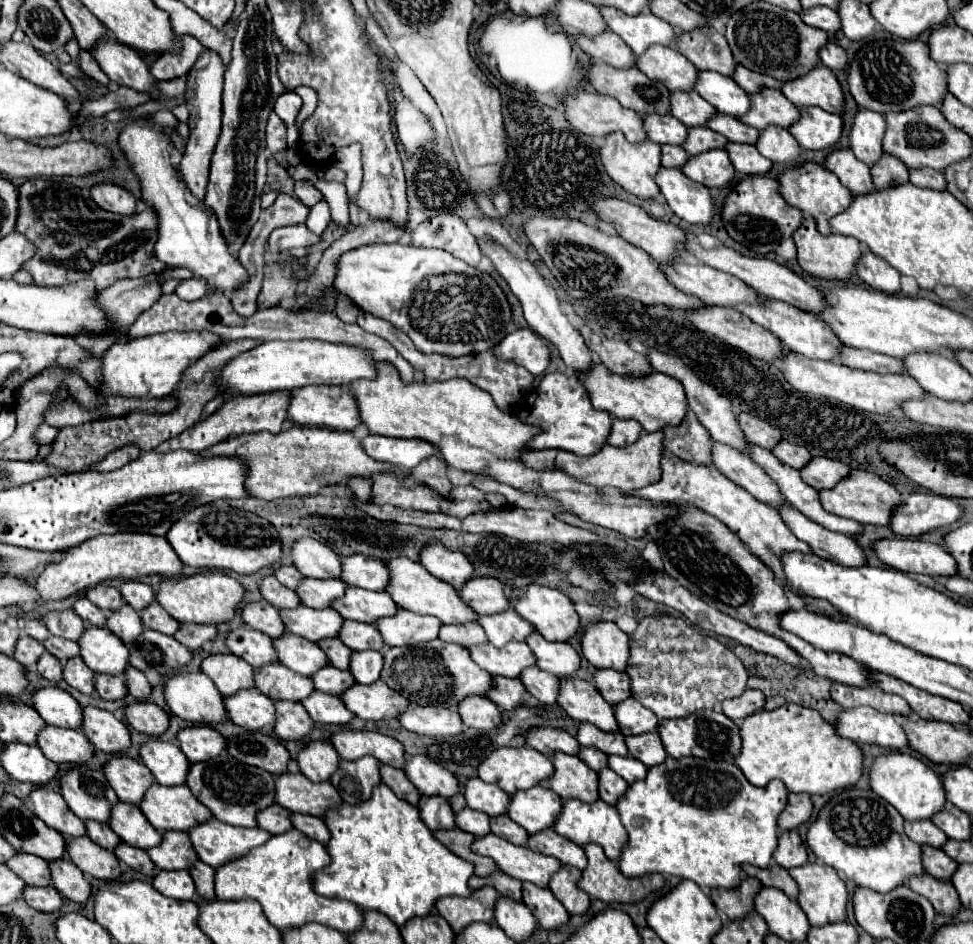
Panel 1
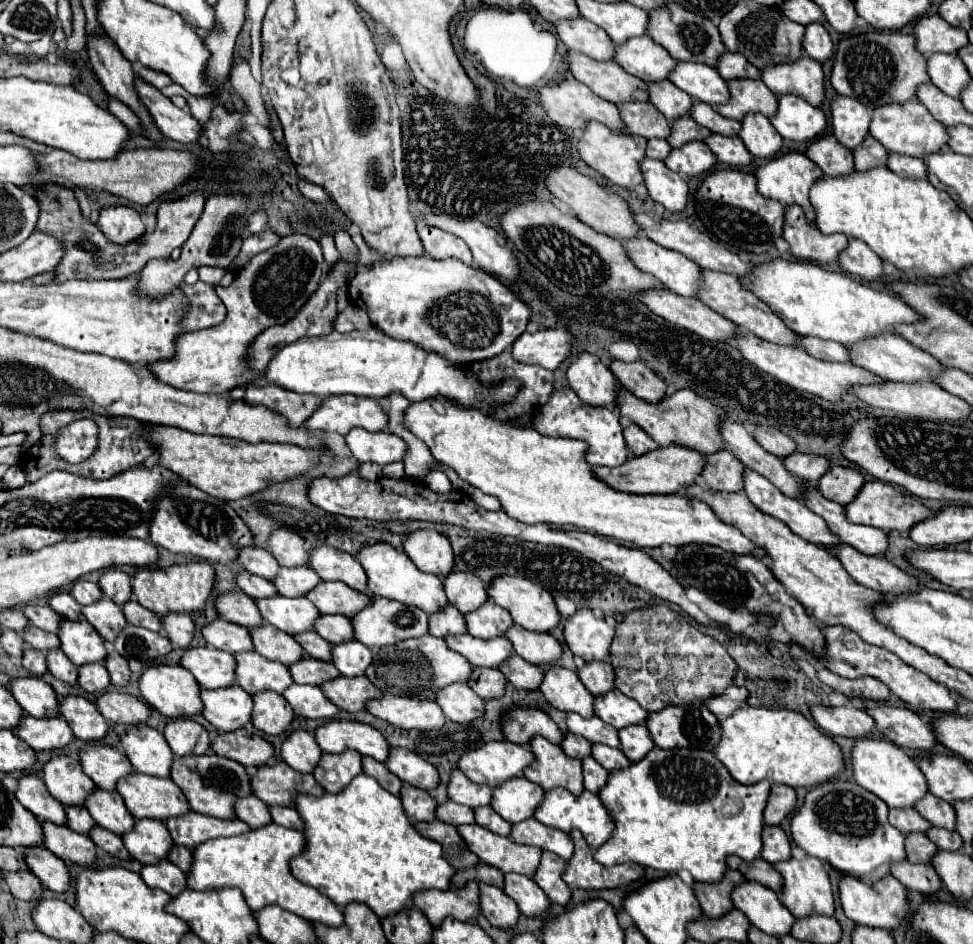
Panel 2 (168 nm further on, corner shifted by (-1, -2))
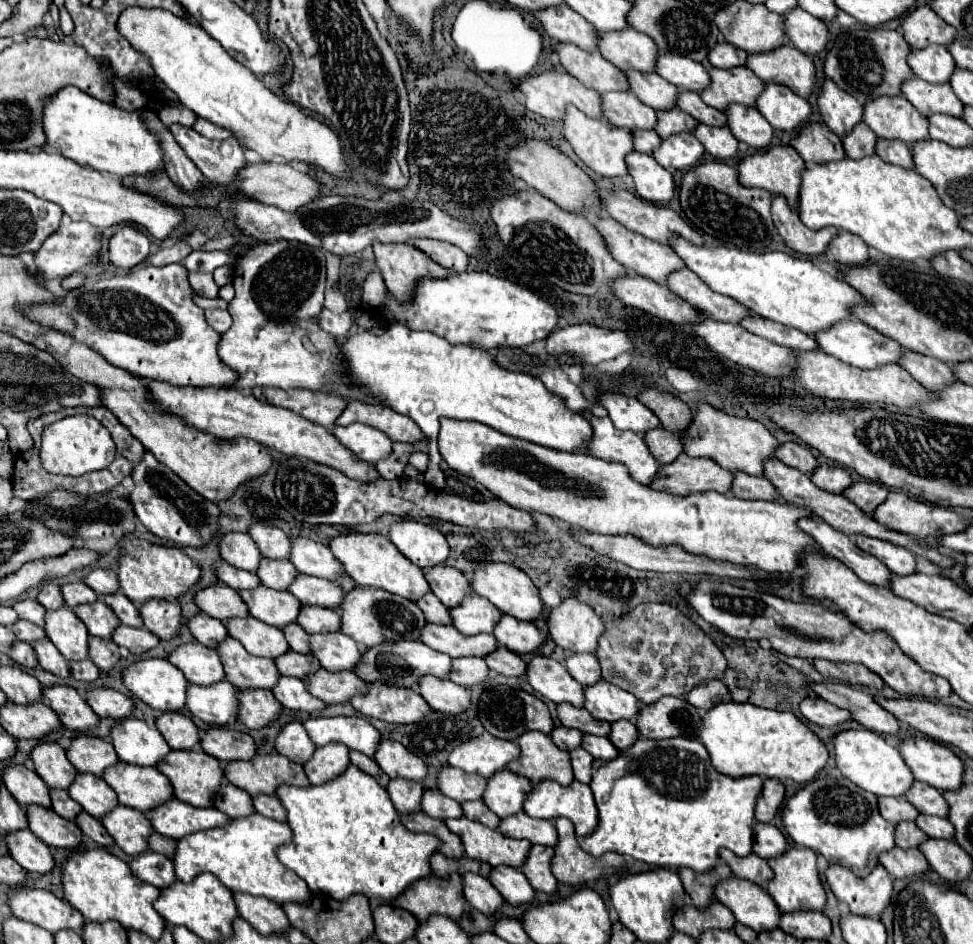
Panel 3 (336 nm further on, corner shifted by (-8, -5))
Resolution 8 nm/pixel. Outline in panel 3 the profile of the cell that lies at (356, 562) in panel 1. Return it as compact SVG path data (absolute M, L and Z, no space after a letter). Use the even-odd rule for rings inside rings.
M295 537L291 541L291 563L299 573L325 577L329 581L337 581L337 577L345 575L343 567L331 555L325 543L317 543L305 537Z

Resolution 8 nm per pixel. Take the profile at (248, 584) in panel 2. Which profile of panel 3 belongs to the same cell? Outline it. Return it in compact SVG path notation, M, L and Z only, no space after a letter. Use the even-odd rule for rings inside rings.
M223 559L215 561L213 563L213 569L215 569L217 579L221 583L233 587L233 589L255 589L259 585L259 577L255 573L249 573L249 571L243 571L243 569L237 569L237 567L231 567Z

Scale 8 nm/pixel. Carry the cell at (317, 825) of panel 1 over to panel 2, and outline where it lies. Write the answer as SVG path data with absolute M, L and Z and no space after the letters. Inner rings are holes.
M270 806L270 814L272 814L272 820L280 826L286 826L286 828L294 828L294 830L300 830L304 832L304 822L300 820L300 814L296 812L296 808L284 808L284 806Z

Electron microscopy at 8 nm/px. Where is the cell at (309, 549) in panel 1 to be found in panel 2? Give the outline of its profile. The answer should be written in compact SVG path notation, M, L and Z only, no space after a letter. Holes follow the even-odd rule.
M290 530L272 532L268 548L272 550L274 558L286 568L308 566L308 552L312 552L308 540L304 540L300 534Z

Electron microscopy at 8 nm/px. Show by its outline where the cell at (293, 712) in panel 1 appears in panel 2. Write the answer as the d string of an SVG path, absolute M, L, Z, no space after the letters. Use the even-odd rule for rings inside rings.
M258 692L254 698L252 724L264 734L284 734L294 720L292 706L284 700L284 696L276 692Z

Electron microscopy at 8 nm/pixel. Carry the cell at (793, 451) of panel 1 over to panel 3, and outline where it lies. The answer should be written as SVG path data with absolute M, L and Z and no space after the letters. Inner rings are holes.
M819 465L815 475L811 475L811 481L825 489L825 491L831 491L831 493L843 493L853 481L851 481L851 475L843 469L843 467L837 467L837 465Z

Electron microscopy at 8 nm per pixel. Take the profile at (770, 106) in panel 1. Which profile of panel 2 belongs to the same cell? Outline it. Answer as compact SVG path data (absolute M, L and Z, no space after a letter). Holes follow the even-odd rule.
M730 80L728 86L732 100L716 108L722 116L732 120L744 120L746 114L760 112L772 118L772 112L776 112L776 94L772 94L762 80Z

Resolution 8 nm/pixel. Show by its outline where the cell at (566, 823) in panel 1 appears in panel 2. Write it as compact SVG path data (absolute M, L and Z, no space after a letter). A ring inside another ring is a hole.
M554 788L546 792L544 802L536 810L534 818L544 826L562 830L566 834L570 834L572 830L580 830L592 850L600 848L600 844L604 844L604 840L608 840L608 836L612 834L612 818L608 816L608 810L604 808L604 804L600 804L600 798L588 790L584 790L580 796L574 796L564 788Z

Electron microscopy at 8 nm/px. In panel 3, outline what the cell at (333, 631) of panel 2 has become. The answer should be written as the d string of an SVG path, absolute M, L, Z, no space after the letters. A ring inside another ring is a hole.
M303 605L303 611L299 611L297 623L311 635L313 633L329 633L329 631L339 631L341 615L337 609Z

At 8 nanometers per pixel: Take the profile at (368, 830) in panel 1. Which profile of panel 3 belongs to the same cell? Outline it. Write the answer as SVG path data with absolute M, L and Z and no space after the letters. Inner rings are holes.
M349 765L343 775L309 787L277 787L277 799L287 811L293 839L277 849L277 859L295 871L317 895L343 901L355 893L393 901L415 879L431 875L429 857L439 839L407 831L391 805L387 791L371 775Z

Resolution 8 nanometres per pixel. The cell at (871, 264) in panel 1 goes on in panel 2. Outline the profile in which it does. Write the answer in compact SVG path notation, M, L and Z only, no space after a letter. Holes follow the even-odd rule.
M850 240L848 248L840 254L840 266L848 274L866 282L878 282L884 278L882 260L860 240Z

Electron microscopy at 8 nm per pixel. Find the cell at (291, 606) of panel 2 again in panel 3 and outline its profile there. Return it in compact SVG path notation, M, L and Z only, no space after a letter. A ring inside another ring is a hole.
M263 585L247 591L239 591L241 599L245 601L245 605L249 607L249 615L273 625L273 627L285 627L287 623L293 623L299 615L301 603L299 599L295 599L289 591L275 591L275 589L267 589Z

